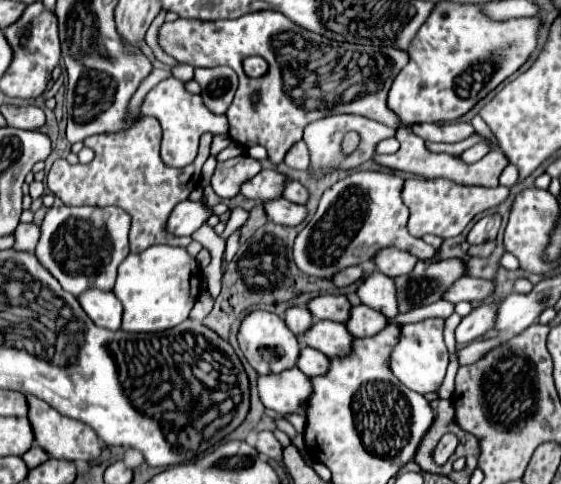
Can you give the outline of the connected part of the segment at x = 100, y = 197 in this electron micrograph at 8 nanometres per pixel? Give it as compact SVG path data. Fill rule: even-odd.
M139 116L133 126L115 132L99 134L85 140L85 146L95 150L95 158L89 164L67 164L57 160L47 176L49 190L59 196L67 206L119 206L131 216L129 248L131 252L143 252L155 244L167 244L186 248L191 237L176 237L165 232L165 222L171 210L189 198L199 188L201 166L209 158L211 134L201 136L199 154L191 166L171 168L159 156L161 124L157 118Z

